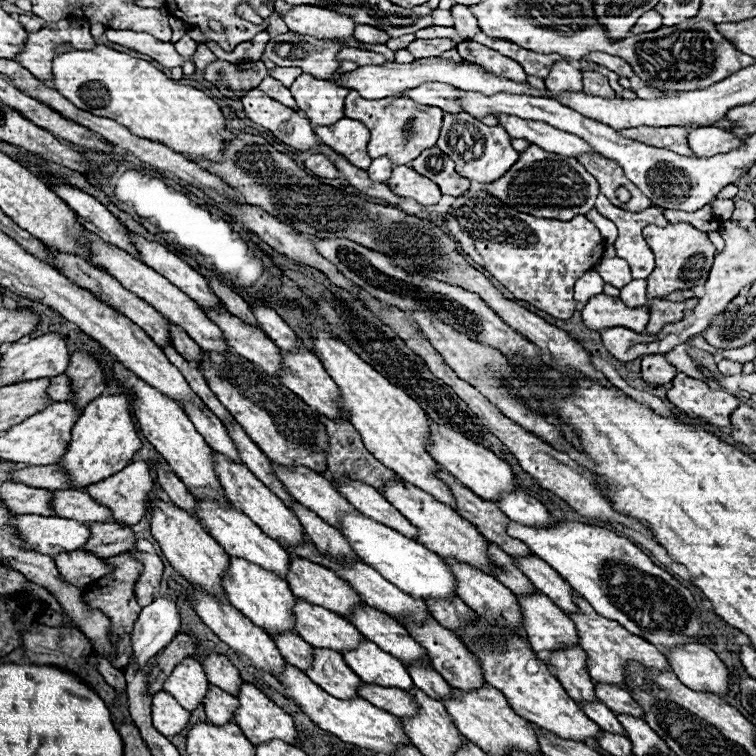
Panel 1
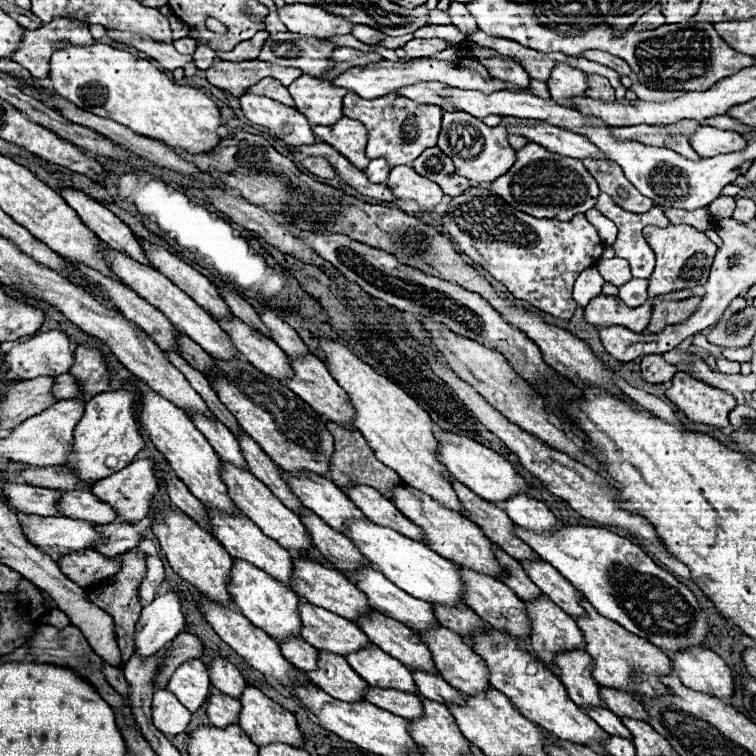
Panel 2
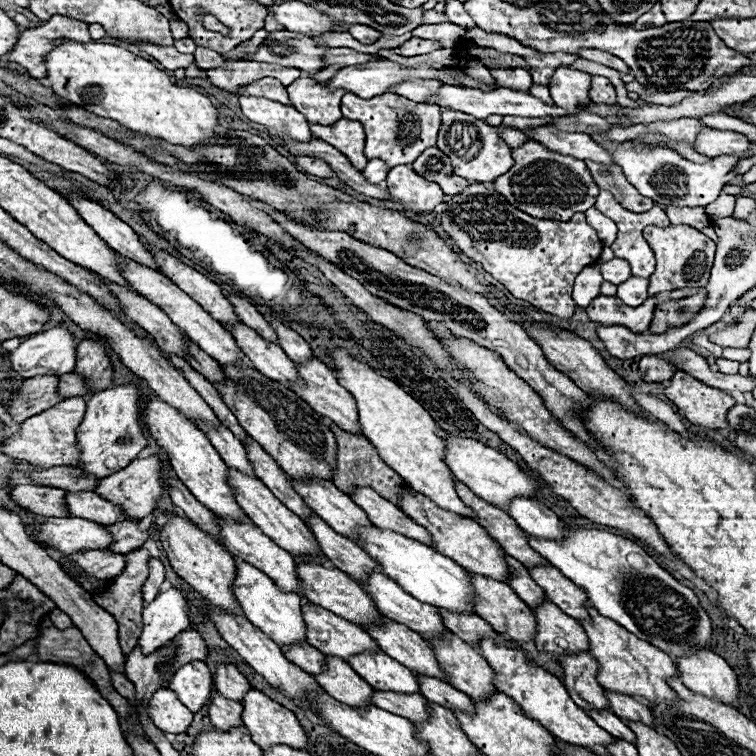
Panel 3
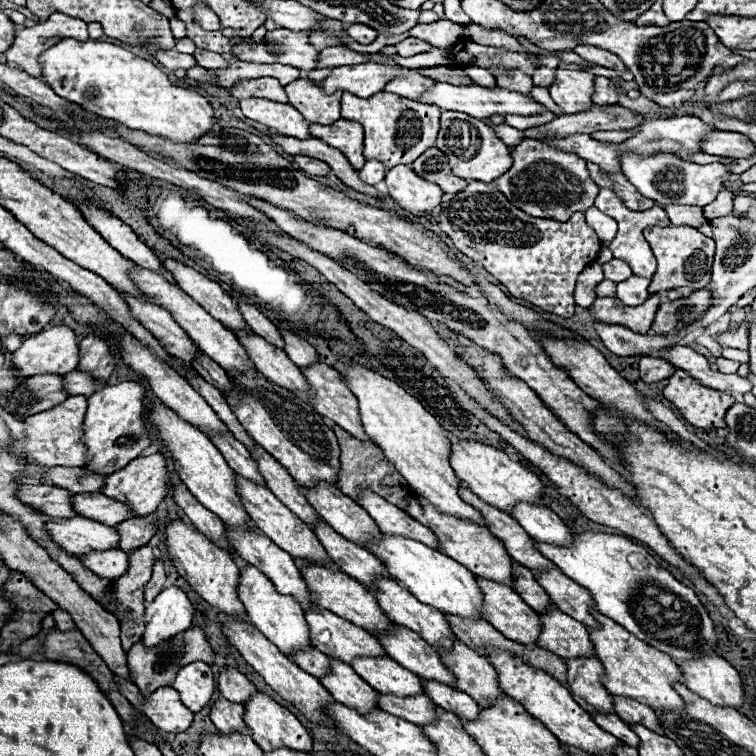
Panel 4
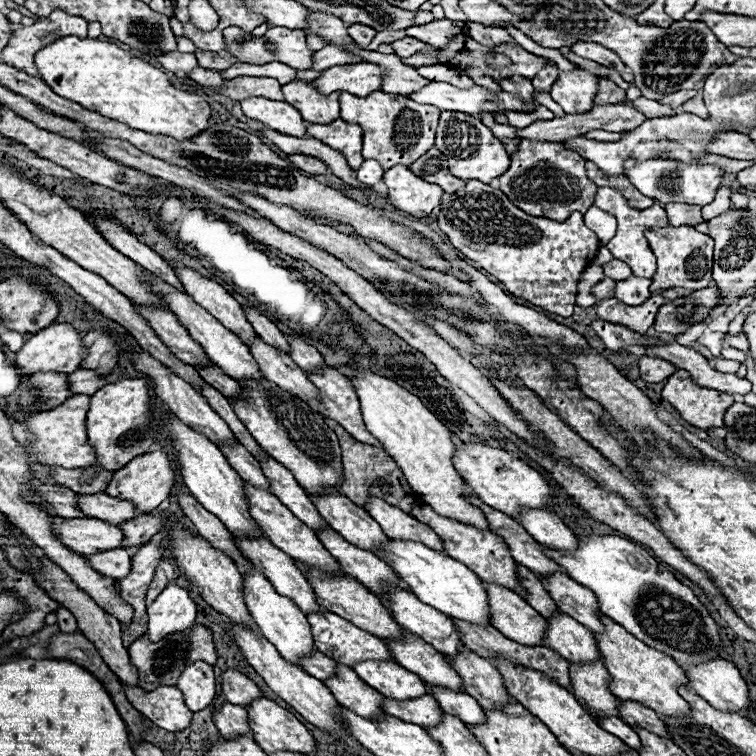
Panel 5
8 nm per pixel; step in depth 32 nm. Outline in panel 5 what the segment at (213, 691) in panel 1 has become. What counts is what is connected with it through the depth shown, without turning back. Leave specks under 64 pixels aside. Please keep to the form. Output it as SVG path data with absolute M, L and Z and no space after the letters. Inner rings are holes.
M224 702L218 712L212 714L216 728L220 734L228 740L238 738L238 736L250 736L252 728L248 722L248 710L230 702Z

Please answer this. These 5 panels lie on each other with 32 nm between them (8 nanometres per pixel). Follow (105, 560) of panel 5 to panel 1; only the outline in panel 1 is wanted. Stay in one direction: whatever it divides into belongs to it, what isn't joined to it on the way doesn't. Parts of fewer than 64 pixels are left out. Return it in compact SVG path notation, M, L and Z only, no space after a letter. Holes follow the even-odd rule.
M84 550L66 552L66 554L56 556L56 566L60 574L64 574L64 578L70 584L76 584L78 588L84 588L90 582L96 582L102 576L112 572L112 566L106 564L104 558L98 558L96 554L84 552Z

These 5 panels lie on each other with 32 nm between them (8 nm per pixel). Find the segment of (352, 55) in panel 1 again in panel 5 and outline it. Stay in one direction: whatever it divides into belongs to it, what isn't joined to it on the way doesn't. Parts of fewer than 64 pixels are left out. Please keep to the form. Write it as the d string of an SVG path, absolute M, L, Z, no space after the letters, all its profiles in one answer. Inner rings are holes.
M324 46L322 50L314 52L314 68L316 72L330 68L332 64L358 64L362 60L356 60L356 56L344 52L342 48L334 48L334 46Z

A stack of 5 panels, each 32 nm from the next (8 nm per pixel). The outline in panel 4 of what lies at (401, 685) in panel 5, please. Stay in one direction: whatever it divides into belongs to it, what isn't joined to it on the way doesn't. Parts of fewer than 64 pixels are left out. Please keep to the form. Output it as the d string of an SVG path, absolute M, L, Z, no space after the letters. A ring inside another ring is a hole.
M360 658L354 660L352 668L380 694L394 694L398 698L424 694L420 678L392 658Z

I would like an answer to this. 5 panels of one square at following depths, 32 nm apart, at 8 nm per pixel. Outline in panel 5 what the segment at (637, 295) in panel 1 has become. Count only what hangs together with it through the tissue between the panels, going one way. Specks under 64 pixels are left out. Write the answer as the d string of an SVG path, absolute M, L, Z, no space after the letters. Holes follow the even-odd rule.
M630 276L626 280L616 280L614 282L614 298L622 300L628 306L644 304L644 300L648 300L648 296L650 296L648 286L650 286L650 280L638 278L638 276Z

